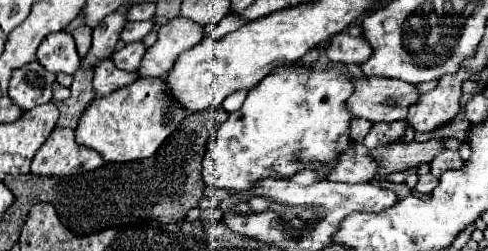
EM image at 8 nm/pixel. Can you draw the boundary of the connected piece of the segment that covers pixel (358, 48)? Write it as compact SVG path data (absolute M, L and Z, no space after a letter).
M339 32L331 38L325 54L337 64L363 64L373 54L373 48L365 38L353 38L347 32Z

